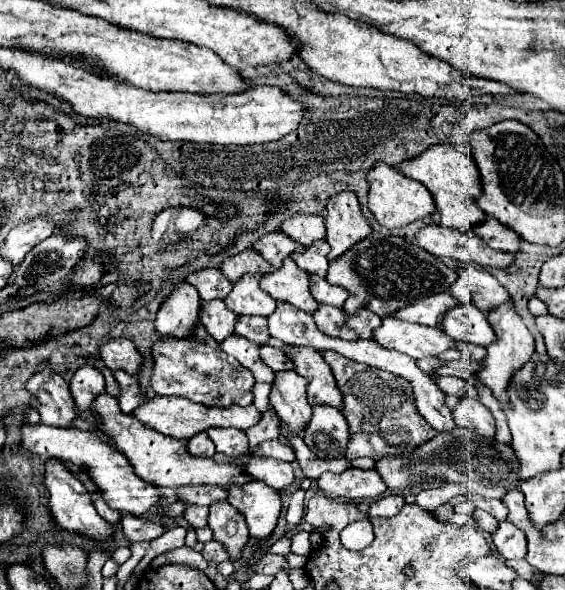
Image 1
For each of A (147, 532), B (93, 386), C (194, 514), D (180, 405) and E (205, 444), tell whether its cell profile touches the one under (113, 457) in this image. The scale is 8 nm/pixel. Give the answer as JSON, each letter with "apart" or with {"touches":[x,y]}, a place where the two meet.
{"A":{"touches":[136,515]},"B":"apart","C":"apart","D":"apart","E":"apart"}

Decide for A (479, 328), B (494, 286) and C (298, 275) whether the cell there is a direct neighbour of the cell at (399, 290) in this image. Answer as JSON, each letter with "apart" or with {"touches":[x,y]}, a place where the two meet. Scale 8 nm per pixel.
{"A":"apart","B":{"touches":[455,279]},"C":"apart"}

